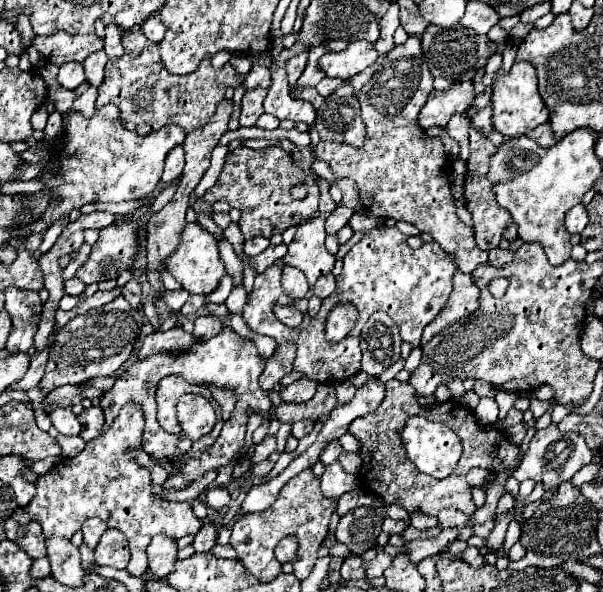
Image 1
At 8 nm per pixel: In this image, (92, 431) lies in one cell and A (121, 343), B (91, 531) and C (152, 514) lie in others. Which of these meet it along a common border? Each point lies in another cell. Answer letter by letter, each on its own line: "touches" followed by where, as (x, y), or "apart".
A: apart
B: apart
C: touches (91, 439)

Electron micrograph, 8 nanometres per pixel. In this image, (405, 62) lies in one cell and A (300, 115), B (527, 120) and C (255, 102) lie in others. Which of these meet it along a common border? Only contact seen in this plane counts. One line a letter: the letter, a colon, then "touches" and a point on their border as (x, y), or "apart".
A: apart
B: apart
C: apart

